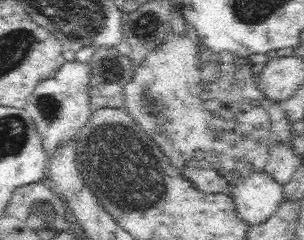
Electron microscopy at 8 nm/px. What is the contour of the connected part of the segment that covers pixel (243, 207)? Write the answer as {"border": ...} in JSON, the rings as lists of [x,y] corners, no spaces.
{"border":[[[266,171],[244,178],[230,191],[240,216],[251,224],[264,221],[284,199],[284,185]]]}

